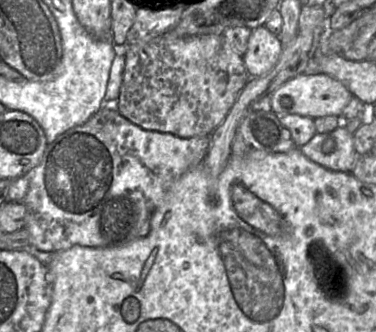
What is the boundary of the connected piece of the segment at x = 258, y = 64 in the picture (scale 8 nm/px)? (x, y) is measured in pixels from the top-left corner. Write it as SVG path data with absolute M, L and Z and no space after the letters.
M265 25L252 30L243 62L250 77L260 77L270 72L282 53L282 43Z

